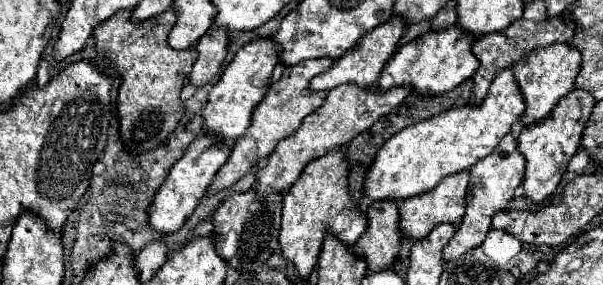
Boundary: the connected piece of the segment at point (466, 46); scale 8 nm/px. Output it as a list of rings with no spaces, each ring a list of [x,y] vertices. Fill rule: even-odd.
[[[451,25],[439,31],[427,31],[425,35],[421,35],[421,41],[409,41],[395,51],[379,77],[379,89],[387,91],[397,85],[413,85],[419,95],[437,95],[457,87],[479,67],[479,59],[471,51],[473,41],[473,35],[459,25]]]

